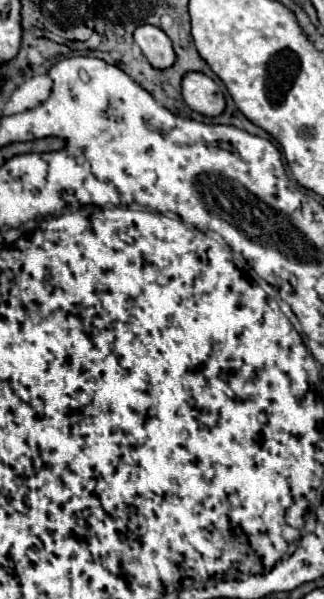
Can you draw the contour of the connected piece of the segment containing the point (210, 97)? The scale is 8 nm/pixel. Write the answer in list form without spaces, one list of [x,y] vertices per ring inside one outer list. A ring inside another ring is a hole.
[[[190,72],[182,78],[182,96],[192,110],[204,116],[218,116],[224,110],[224,94],[220,86],[202,72]]]

